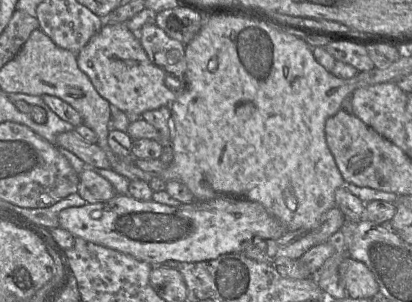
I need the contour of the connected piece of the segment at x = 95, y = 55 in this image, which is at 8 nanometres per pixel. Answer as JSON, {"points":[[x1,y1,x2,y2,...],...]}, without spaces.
{"points":[[104,21,101,30,77,54,77,63,101,97,132,118,141,117,148,110,170,106,177,97,165,85,166,72,149,60,138,33,130,31,126,23,106,24]]}

